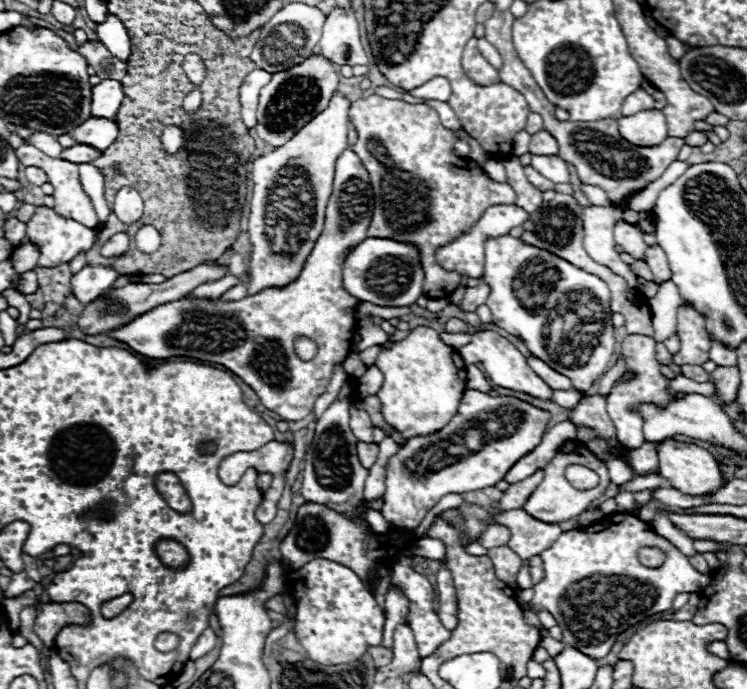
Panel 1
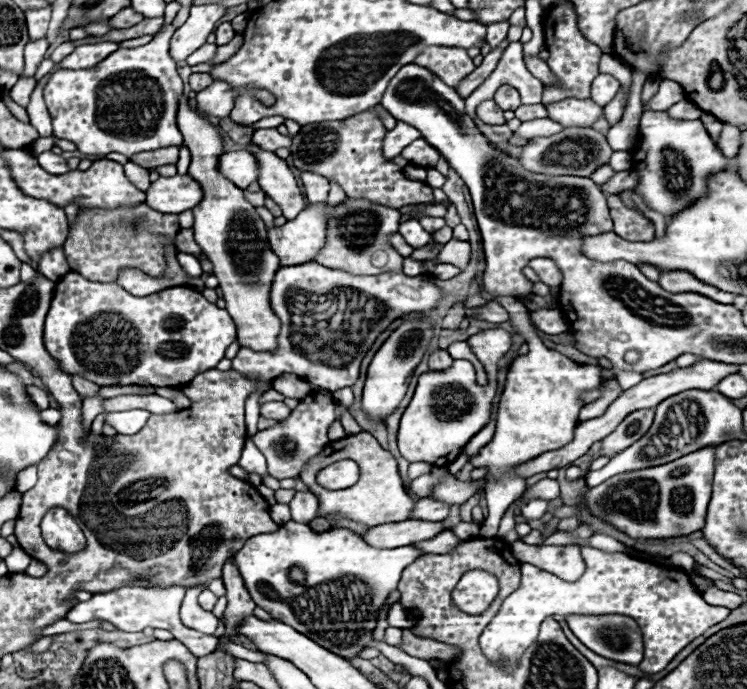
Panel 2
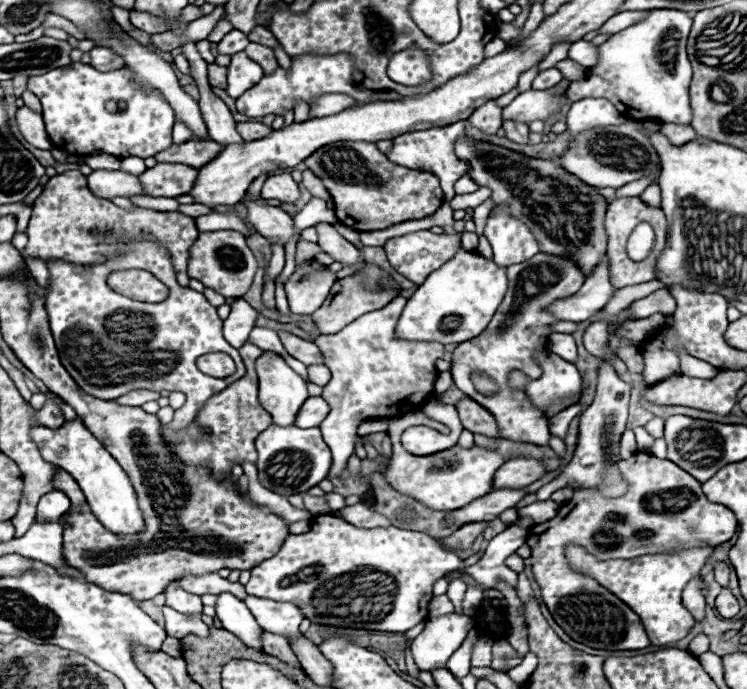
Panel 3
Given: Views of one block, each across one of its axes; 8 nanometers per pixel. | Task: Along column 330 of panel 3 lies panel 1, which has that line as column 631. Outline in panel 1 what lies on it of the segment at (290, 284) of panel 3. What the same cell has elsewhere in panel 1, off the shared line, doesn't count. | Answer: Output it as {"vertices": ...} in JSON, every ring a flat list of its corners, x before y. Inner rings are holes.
{"vertices":[[590,206,582,212,582,222,584,222,584,248,588,256,598,262,608,266,614,274,622,276,634,290,638,288,636,276,628,268,626,262,620,260,620,254,616,252,616,242,614,242,614,224,624,216,614,206]]}

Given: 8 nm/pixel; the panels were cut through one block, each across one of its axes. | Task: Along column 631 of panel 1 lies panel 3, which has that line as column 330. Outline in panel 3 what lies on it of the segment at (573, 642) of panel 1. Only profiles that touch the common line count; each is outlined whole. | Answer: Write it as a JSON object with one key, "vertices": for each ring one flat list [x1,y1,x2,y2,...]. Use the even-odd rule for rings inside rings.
{"vertices":[[318,514,312,518,308,532,288,534,276,556,252,568,246,592,260,598,292,602,300,606,304,618,312,624,406,632,426,620,434,582,452,570,464,570,488,588,494,586,496,578,516,586,516,572,504,562,526,542,526,534,528,530,524,528,508,526,490,540,484,556,476,564,466,566,452,550,424,532,396,526,356,528,332,514]]}

